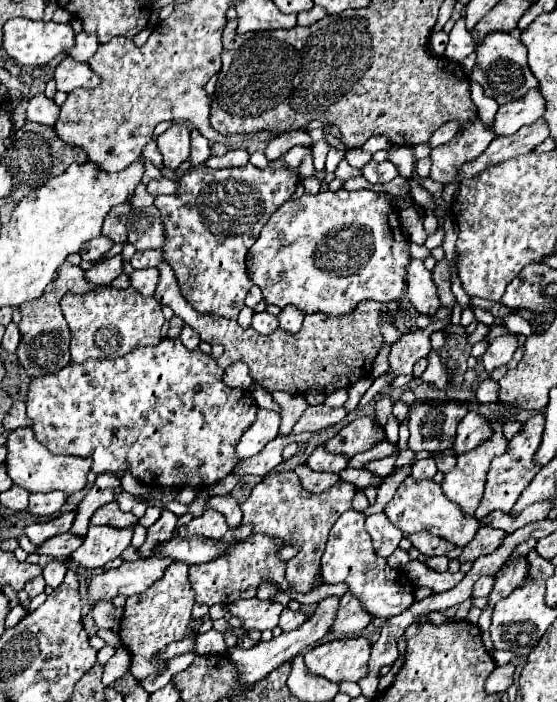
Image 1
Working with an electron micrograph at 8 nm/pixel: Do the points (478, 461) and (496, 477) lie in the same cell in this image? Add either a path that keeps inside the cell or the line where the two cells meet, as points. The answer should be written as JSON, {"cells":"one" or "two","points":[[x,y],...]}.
{"cells":"two","points":[[474,517],[484,496],[486,475],[491,462],[493,458],[503,455],[507,451],[508,442]]}

